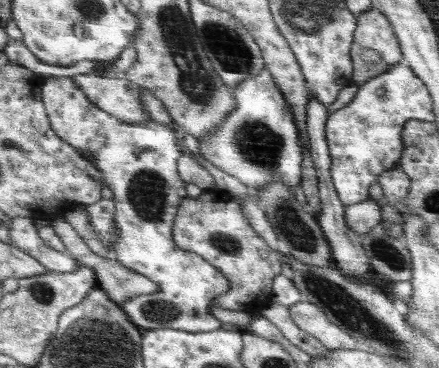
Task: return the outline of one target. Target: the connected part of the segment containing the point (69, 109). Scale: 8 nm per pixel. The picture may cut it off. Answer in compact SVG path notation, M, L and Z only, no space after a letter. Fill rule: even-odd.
M51 76L41 86L41 93L53 131L94 164L106 186L114 193L113 219L117 230L117 239L113 244L114 259L128 270L143 274L158 285L159 291L154 294L139 294L121 302L130 320L144 330L171 328L186 332L212 332L220 329L222 322L209 313L209 306L213 304L215 296L229 290L229 279L215 265L206 262L198 254L182 250L173 241L174 217L179 204L187 197L186 186L176 170L176 162L180 162L183 152L176 145L174 129L153 120L131 125L104 112L86 98L73 77Z

